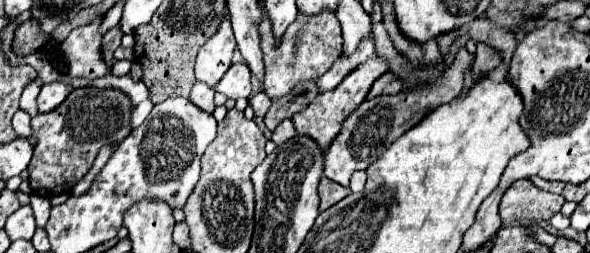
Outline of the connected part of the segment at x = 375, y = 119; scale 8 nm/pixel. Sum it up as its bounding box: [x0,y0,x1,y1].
[323,48,475,186]

